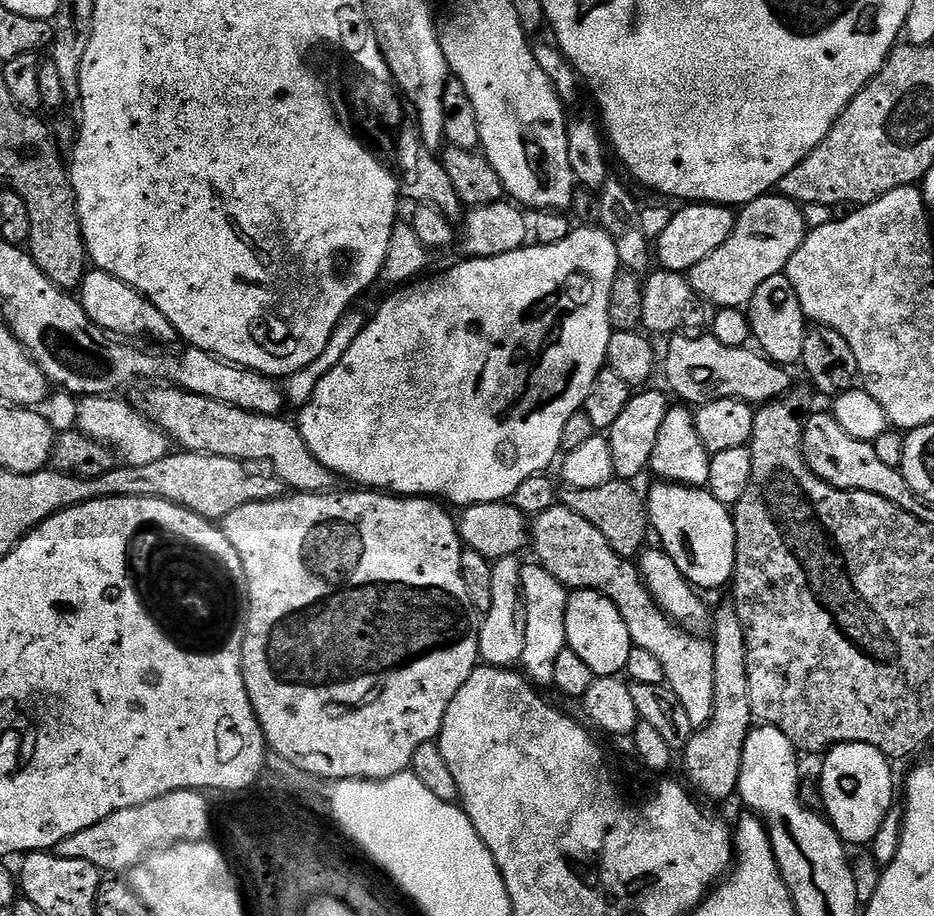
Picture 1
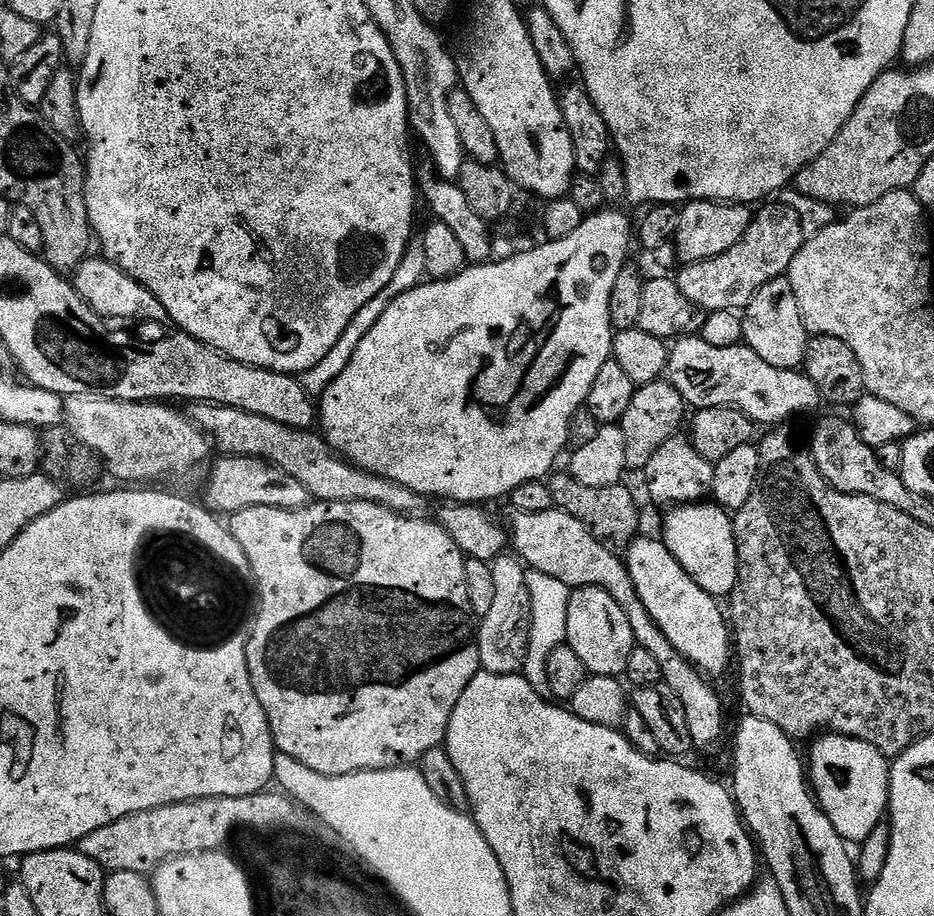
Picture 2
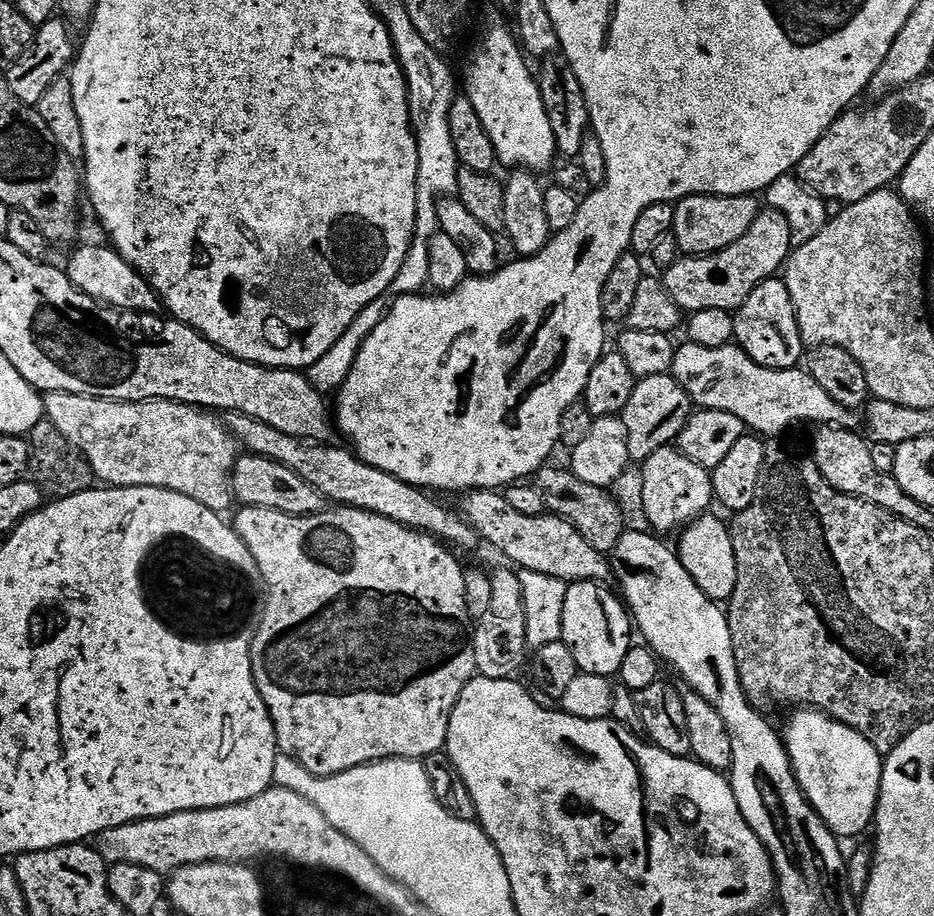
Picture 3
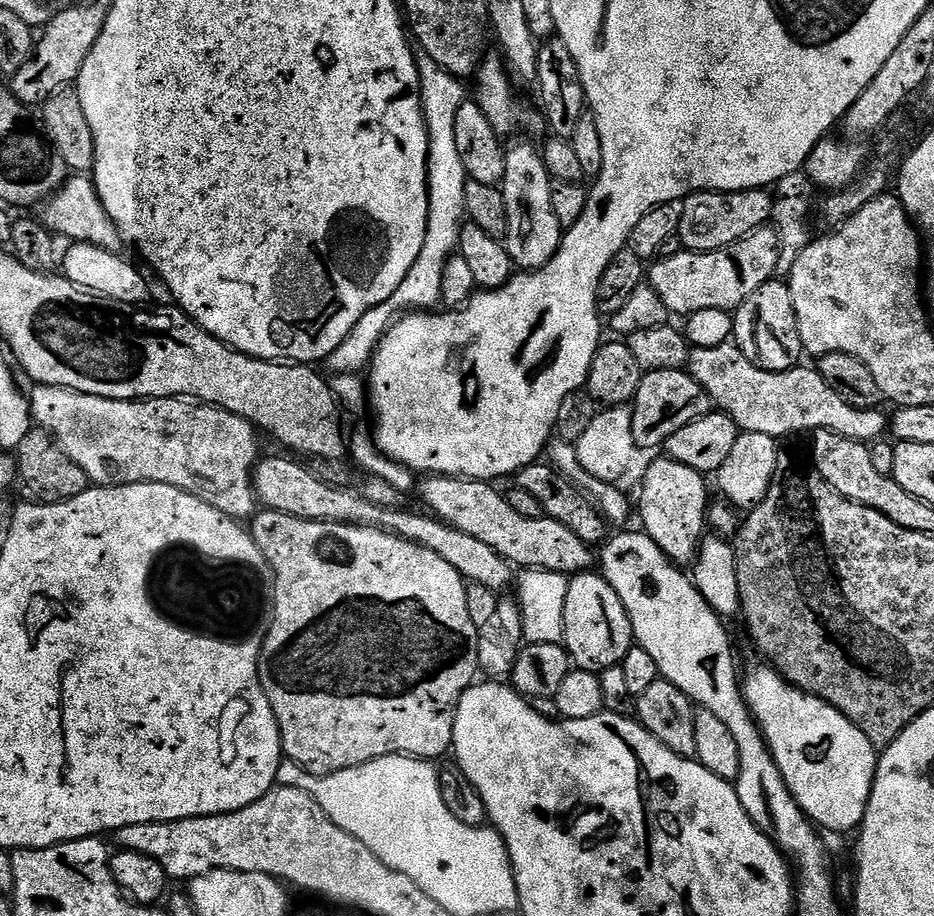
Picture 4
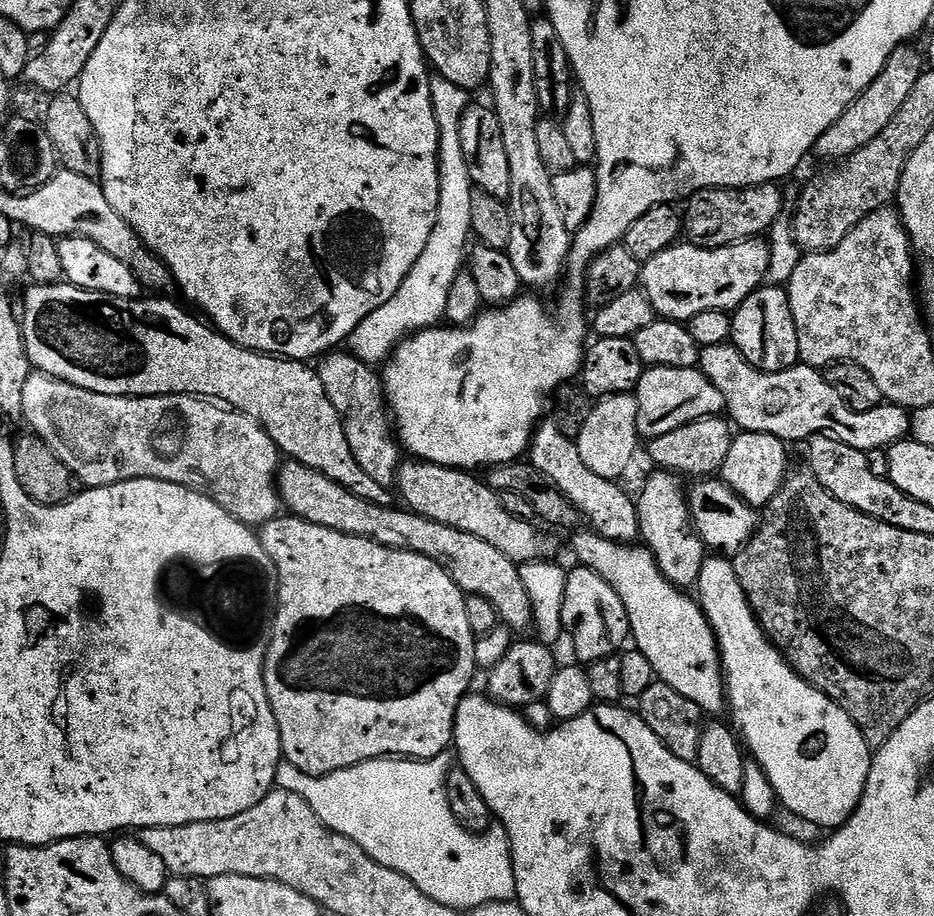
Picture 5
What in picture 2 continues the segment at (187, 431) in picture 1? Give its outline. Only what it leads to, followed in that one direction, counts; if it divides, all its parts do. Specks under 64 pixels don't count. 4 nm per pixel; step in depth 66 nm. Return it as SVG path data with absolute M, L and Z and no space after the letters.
M196 402L191 408L192 423L215 447L217 444L221 448L221 453L229 456L254 456L268 461L269 464L275 464L277 468L286 470L286 474L294 474L294 478L298 478L298 482L306 486L308 495L313 501L322 504L374 502L404 516L427 513L424 511L427 510L429 501L425 497L410 491L398 482L390 482L378 474L370 474L357 464L351 464L343 456L337 456L323 435L315 431L282 426L282 422L274 422L270 418L250 414L246 410L227 408L211 402Z

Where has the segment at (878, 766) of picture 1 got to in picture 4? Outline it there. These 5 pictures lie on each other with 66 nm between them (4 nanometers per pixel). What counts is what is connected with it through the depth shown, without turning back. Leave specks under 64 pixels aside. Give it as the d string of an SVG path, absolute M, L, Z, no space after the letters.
M763 667L743 677L744 701L768 743L790 794L808 819L821 829L849 833L859 829L874 786L878 750L834 706L801 688L789 686L775 668Z

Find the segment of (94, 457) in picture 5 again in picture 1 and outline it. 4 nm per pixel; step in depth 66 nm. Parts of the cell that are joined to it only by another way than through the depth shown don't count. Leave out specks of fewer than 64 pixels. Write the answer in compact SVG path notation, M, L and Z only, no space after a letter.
M111 395L83 397L83 399L79 401L79 423L78 423L79 431L83 433L83 435L87 437L87 439L89 440L97 441L104 446L107 446L107 444L109 444L109 446L112 447L113 450L116 451L117 454L120 455L122 459L124 459L121 461L123 461L123 463L130 468L141 468L142 466L150 466L152 462L158 462L159 460L166 459L170 455L170 449L168 449L168 444L170 445L170 437L168 433L165 432L164 429L161 428L160 425L156 423L156 421L150 419L148 416L145 416L143 411L141 411L139 407L133 406L133 408L131 408L131 406L128 405L126 401L116 400L116 399L120 398L113 398Z

